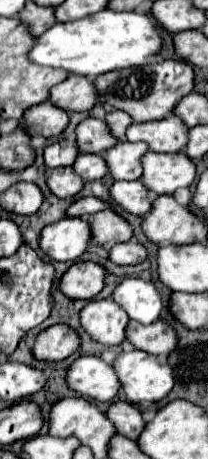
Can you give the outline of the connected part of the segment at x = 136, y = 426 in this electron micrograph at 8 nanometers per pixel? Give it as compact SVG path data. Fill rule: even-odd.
M128 401L112 403L106 415L116 425L118 433L128 435L128 439L134 439L134 441L140 437L140 433L146 427L140 409L136 405L132 405L132 403L128 403Z

